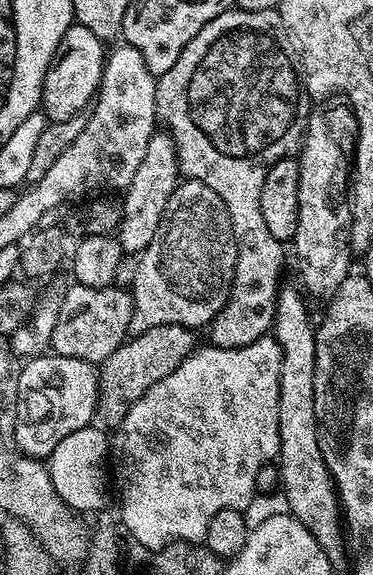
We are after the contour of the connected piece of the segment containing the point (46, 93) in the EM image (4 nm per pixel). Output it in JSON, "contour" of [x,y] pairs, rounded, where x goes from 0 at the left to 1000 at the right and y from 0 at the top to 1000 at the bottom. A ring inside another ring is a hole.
{"contour":[[[198,38],[196,45],[180,50],[180,57],[169,57],[142,94],[142,104],[115,134],[105,186],[129,212],[180,210],[252,177],[271,153],[284,101],[284,77],[265,64],[255,64],[255,57],[244,57],[244,50],[233,50],[220,40]]]}

